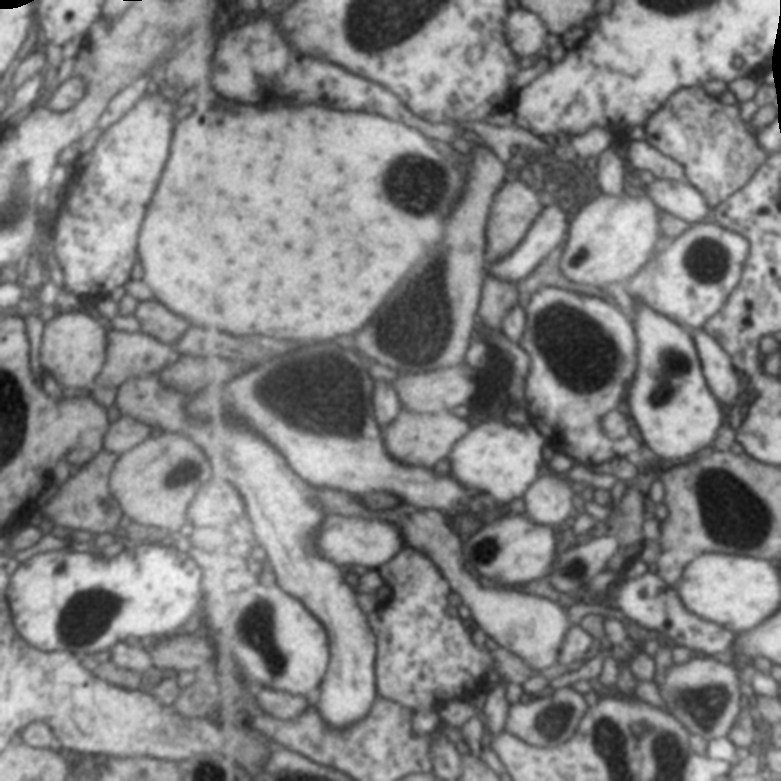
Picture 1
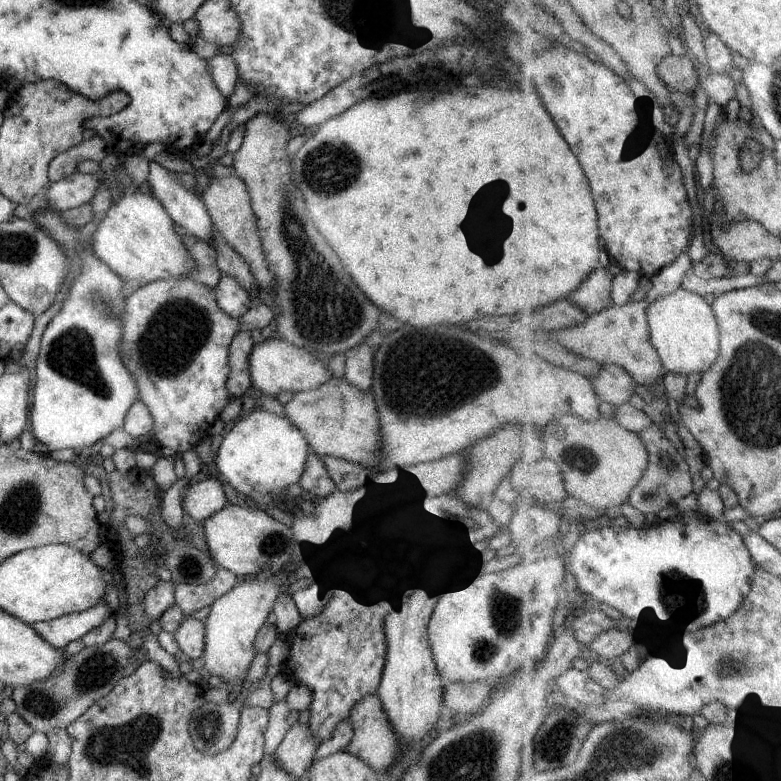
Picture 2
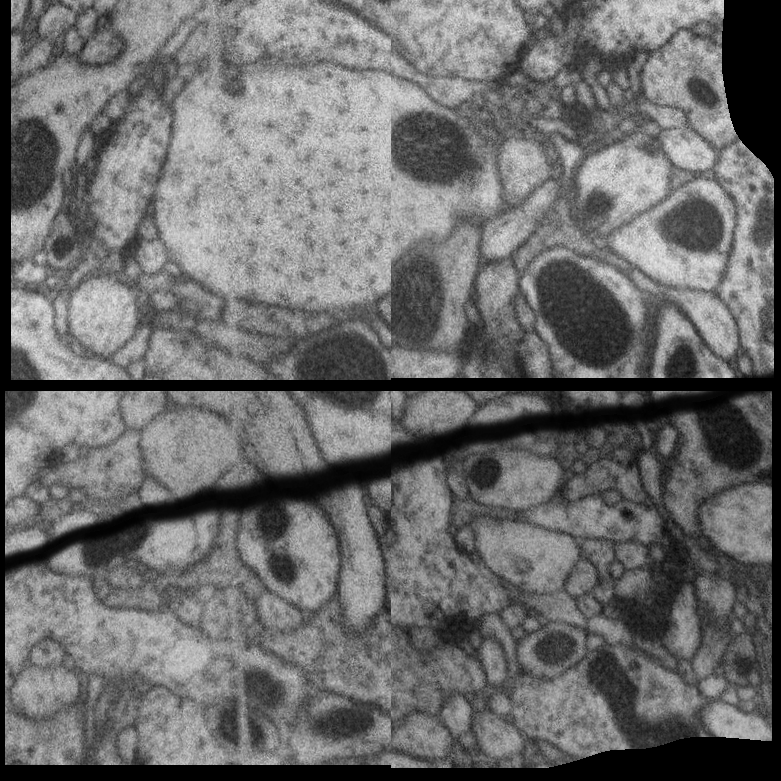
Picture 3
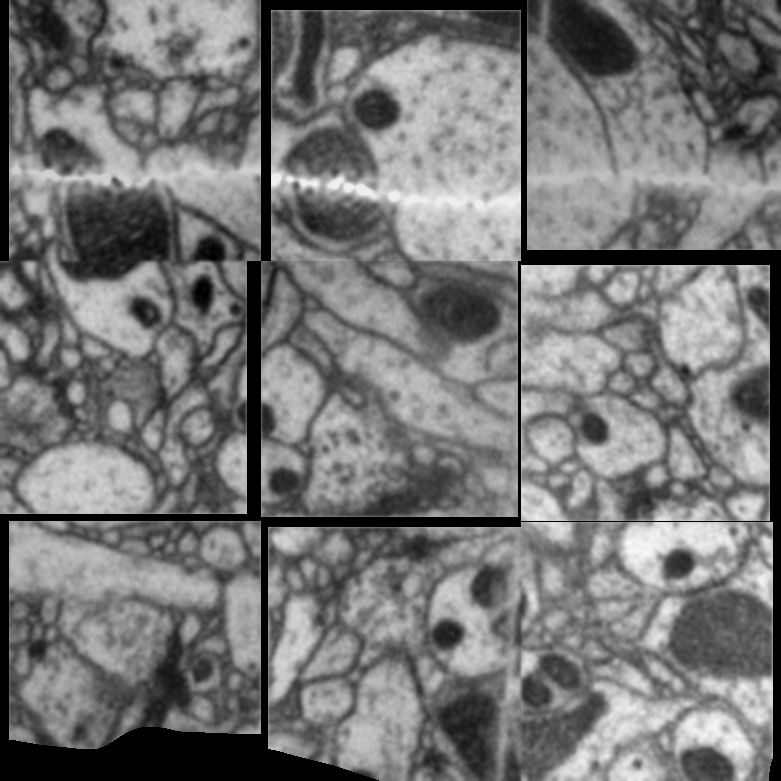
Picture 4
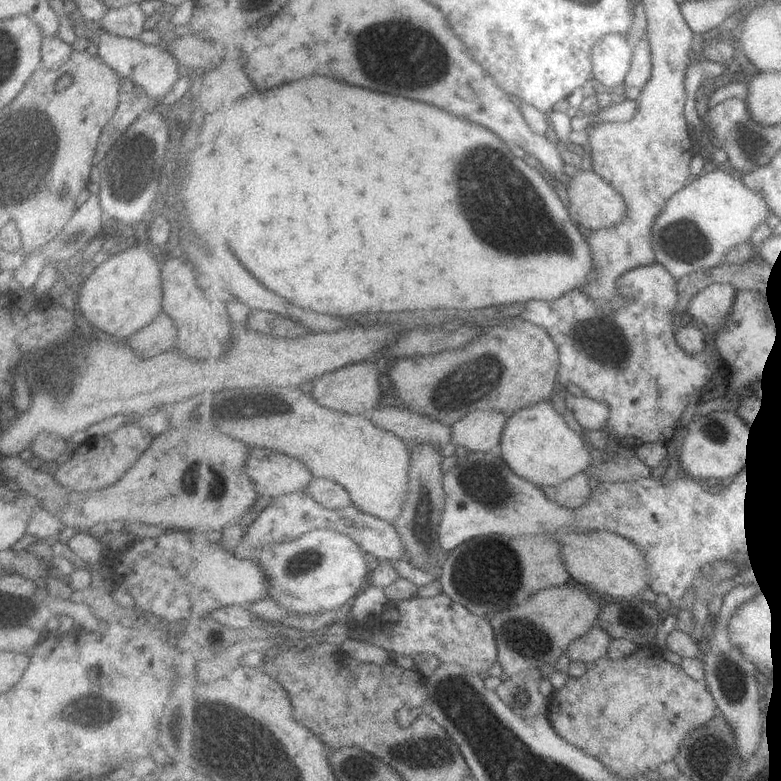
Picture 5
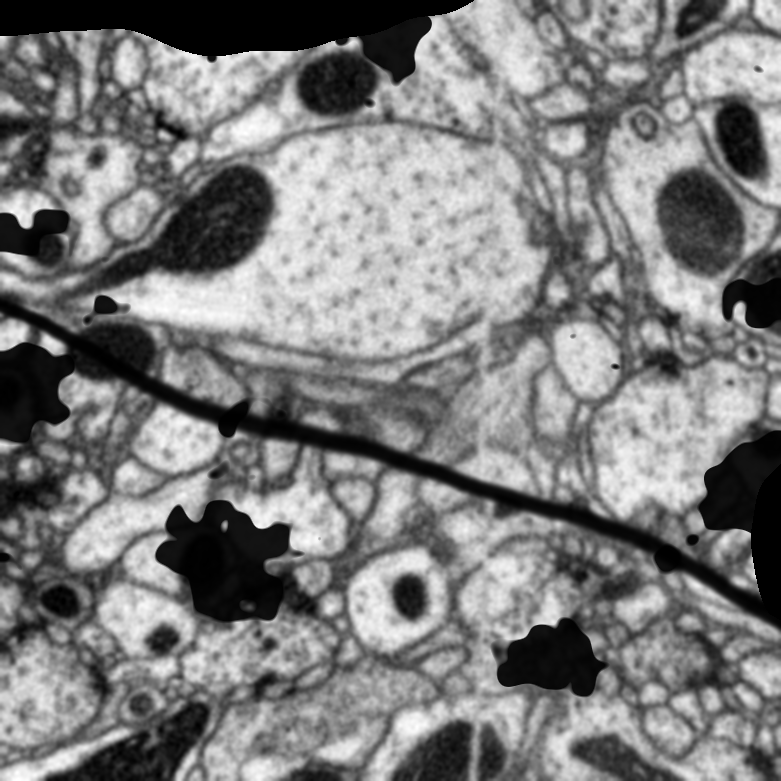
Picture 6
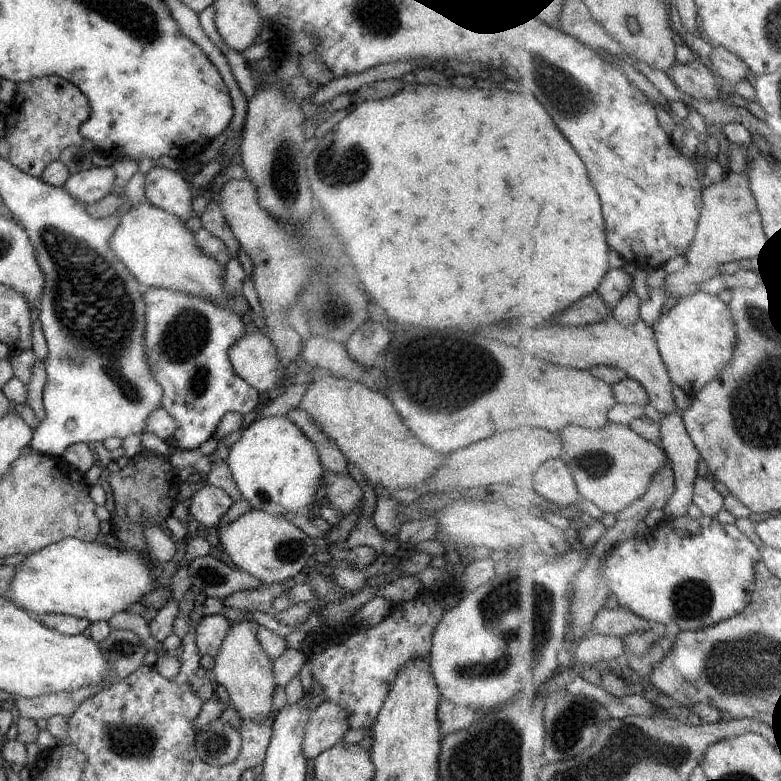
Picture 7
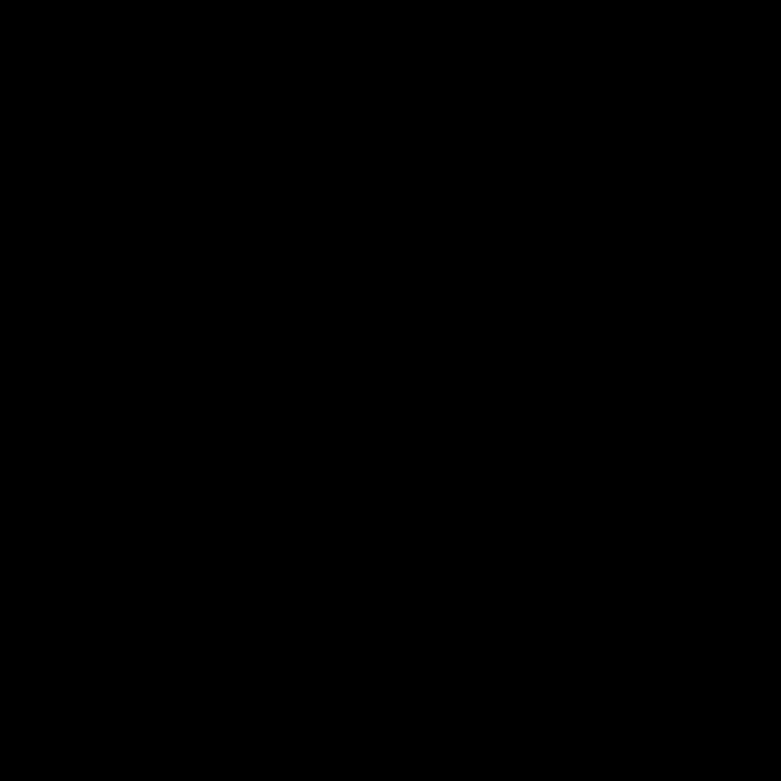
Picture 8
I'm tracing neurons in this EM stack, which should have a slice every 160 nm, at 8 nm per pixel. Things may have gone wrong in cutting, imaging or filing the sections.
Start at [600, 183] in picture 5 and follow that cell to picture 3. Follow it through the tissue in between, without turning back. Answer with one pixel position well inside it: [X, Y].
[524, 165]

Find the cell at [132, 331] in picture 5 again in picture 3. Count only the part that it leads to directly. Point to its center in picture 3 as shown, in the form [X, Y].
[102, 313]

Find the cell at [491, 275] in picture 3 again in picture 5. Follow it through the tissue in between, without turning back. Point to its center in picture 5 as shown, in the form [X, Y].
[512, 366]

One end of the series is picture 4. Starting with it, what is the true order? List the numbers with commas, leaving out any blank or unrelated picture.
4, 7, 2, 1, 3, 6, 5

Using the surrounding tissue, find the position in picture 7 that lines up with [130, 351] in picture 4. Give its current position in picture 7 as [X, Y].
[144, 442]

